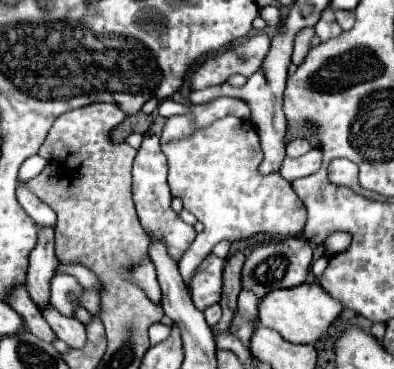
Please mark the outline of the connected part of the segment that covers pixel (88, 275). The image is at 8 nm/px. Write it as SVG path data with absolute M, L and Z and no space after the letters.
M60 263L58 265L58 269L56 269L56 273L66 273L66 275L72 275L72 277L76 277L78 281L80 281L80 285L82 287L86 287L86 289L100 289L100 281L98 281L98 277L90 271L90 269L86 269L84 265L72 265L72 263Z

